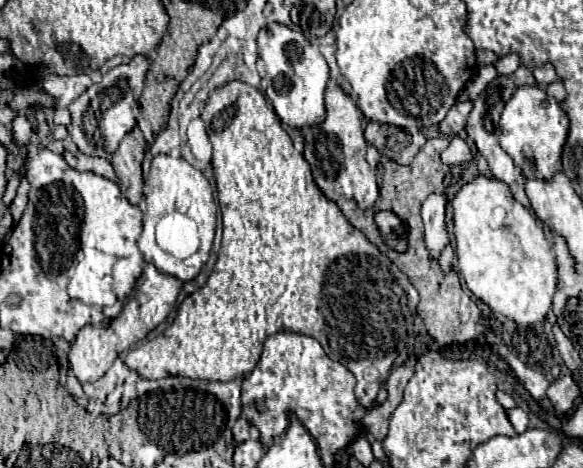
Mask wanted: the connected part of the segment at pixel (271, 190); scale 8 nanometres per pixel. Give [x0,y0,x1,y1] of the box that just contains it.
[125,80,415,408]

